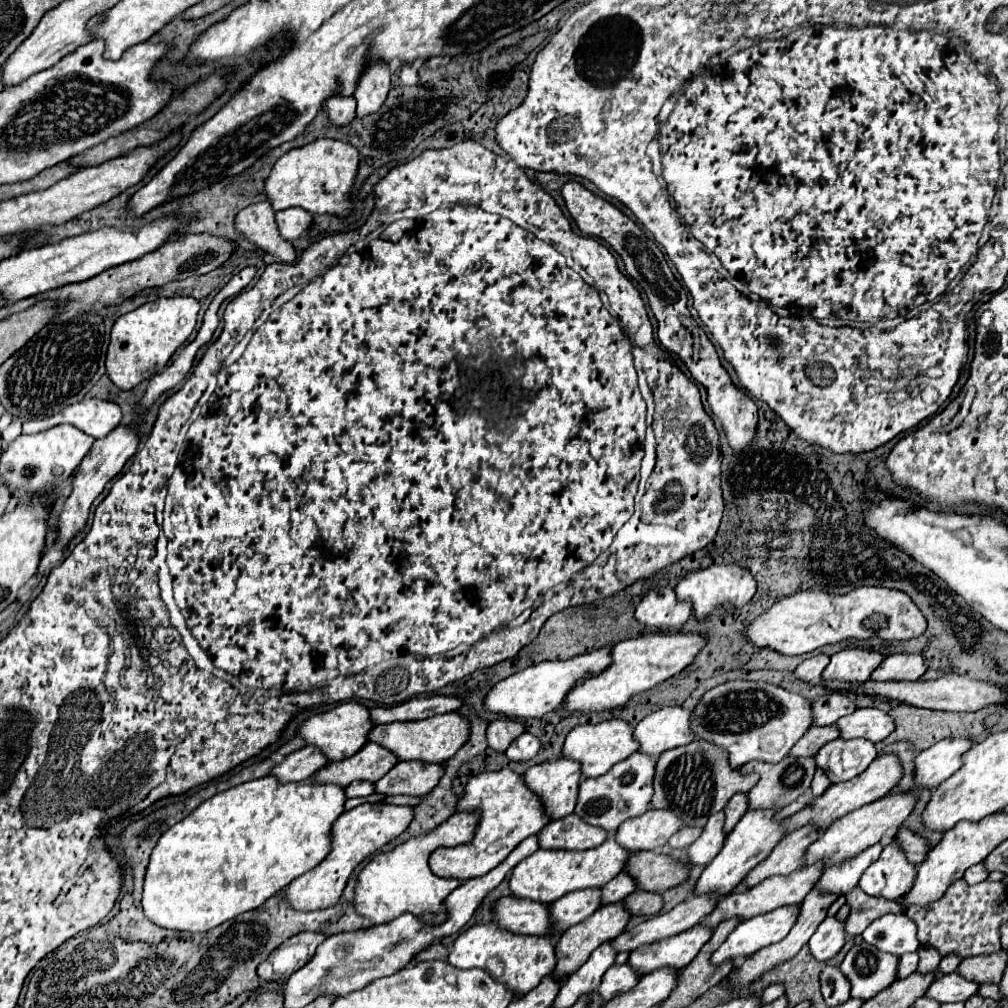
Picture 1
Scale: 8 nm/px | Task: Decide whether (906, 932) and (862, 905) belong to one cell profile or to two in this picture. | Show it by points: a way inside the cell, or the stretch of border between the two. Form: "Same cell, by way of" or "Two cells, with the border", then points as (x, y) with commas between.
Two cells, with the border (860, 938), (862, 933), (868, 928), (868, 925), (878, 919), (878, 917), (905, 912)

